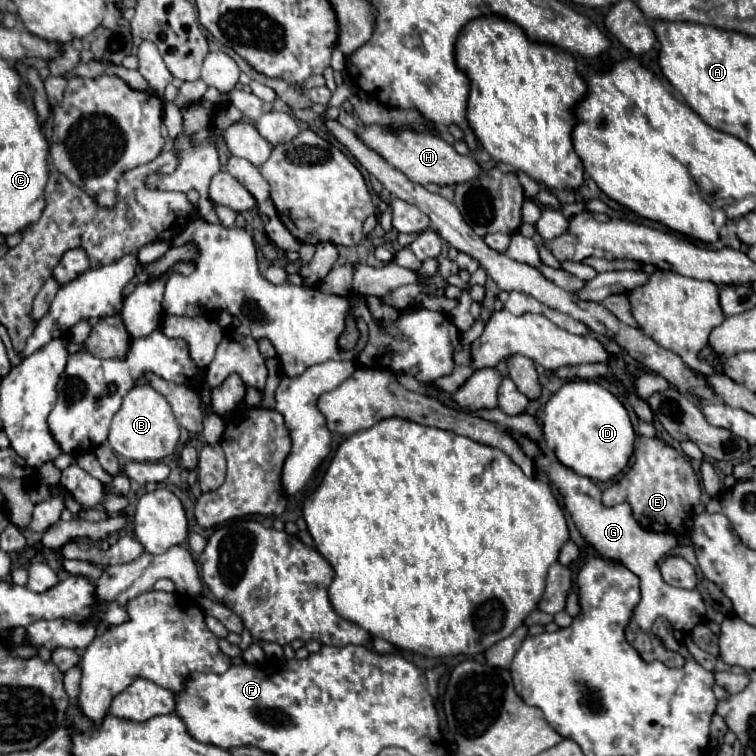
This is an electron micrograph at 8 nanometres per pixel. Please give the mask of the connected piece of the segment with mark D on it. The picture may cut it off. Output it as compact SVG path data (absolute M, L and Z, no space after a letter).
M592 380L566 382L544 408L546 450L580 476L606 482L622 472L634 450L636 434L624 404Z

